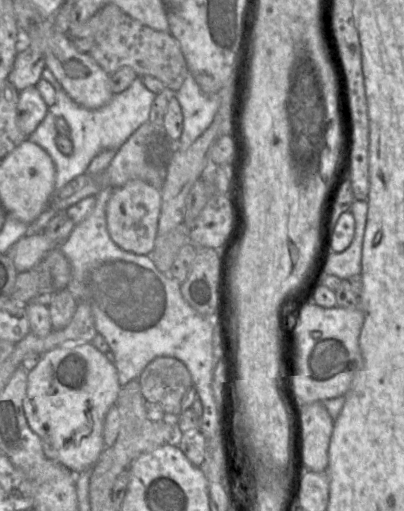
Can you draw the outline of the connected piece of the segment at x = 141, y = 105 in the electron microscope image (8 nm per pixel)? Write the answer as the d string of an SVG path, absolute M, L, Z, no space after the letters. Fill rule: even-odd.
M49 69L43 70L42 77L54 87L56 104L54 109L49 109L45 118L27 139L39 145L51 157L56 170L54 192L59 192L74 178L86 173L90 162L97 154L104 150L117 151L142 124L149 121L150 108L156 94L148 90L142 78L137 76L125 91L113 94L112 99L106 105L91 110L74 102ZM57 115L62 116L70 128L69 139L73 144L73 152L70 156L63 155L56 146L55 139L58 131L55 119Z

